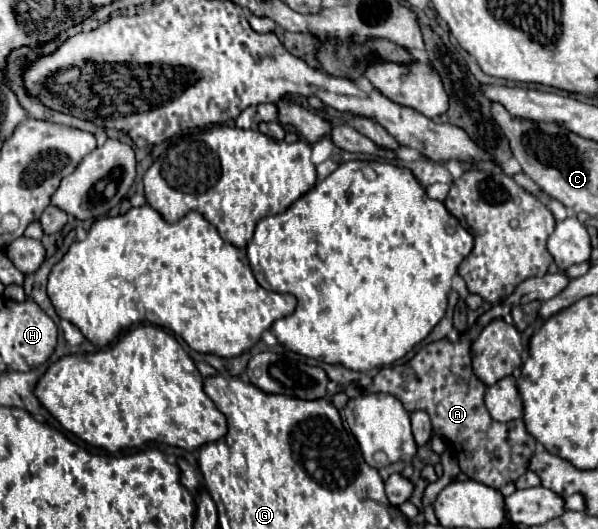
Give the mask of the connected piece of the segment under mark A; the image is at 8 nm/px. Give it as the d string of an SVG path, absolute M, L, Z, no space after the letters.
M564 271L552 275L546 273L544 277L532 277L516 287L516 291L500 303L484 313L478 323L472 327L472 331L464 333L456 343L448 339L434 341L426 347L422 347L408 363L404 365L390 365L382 367L378 375L372 379L372 385L364 389L364 393L390 393L402 401L406 411L416 411L424 409L430 415L434 433L442 435L452 451L456 453L456 459L460 463L462 473L466 473L470 479L484 483L488 487L500 489L506 483L514 483L520 475L526 473L528 469L528 459L536 451L536 441L534 437L526 431L526 425L522 419L508 421L508 423L498 423L492 421L482 393L486 393L484 383L474 375L472 371L472 357L470 357L470 341L480 333L480 329L496 319L504 317L516 305L530 303L530 301L546 301L558 295L560 291L566 289L570 283L568 275Z

